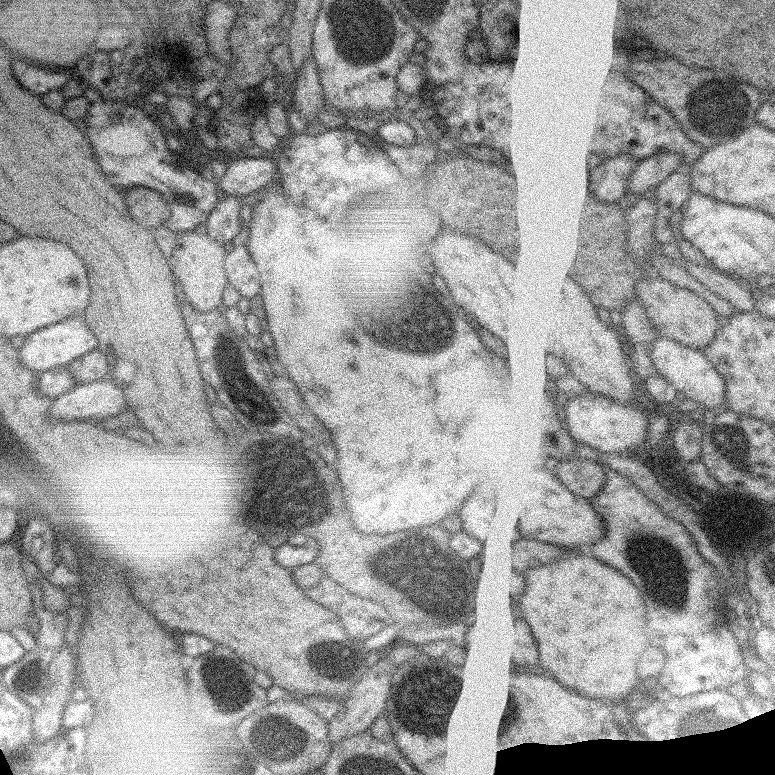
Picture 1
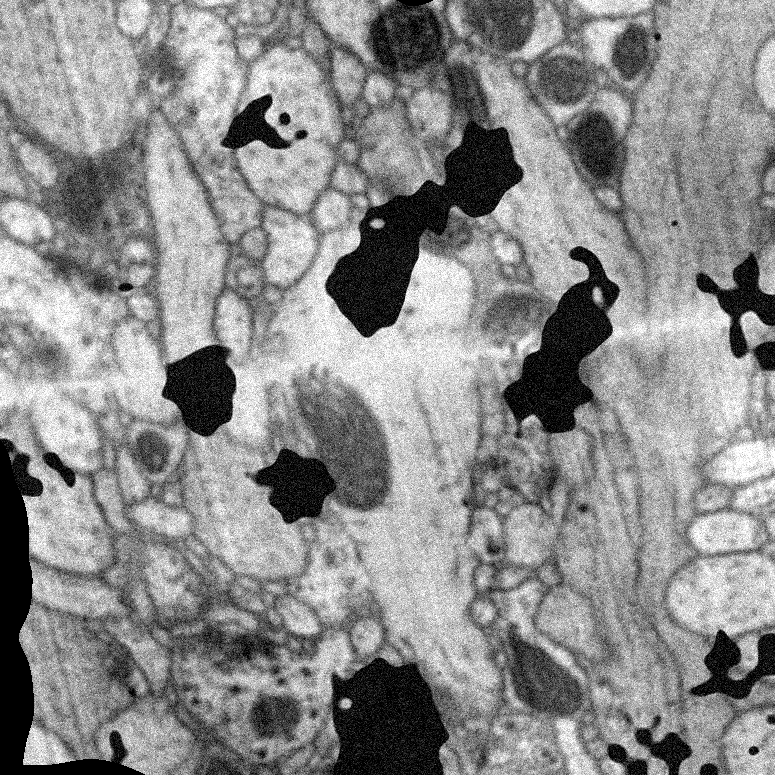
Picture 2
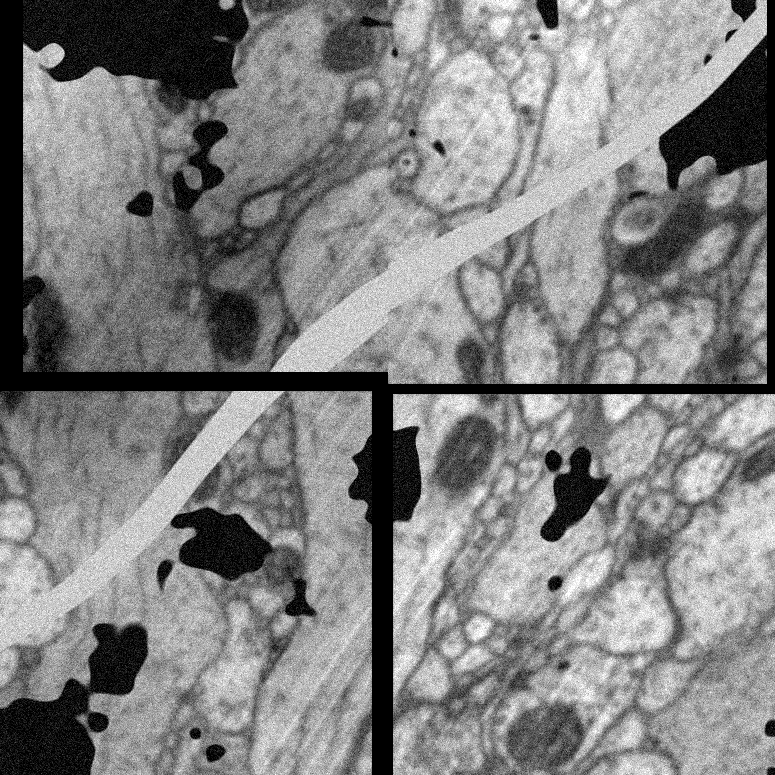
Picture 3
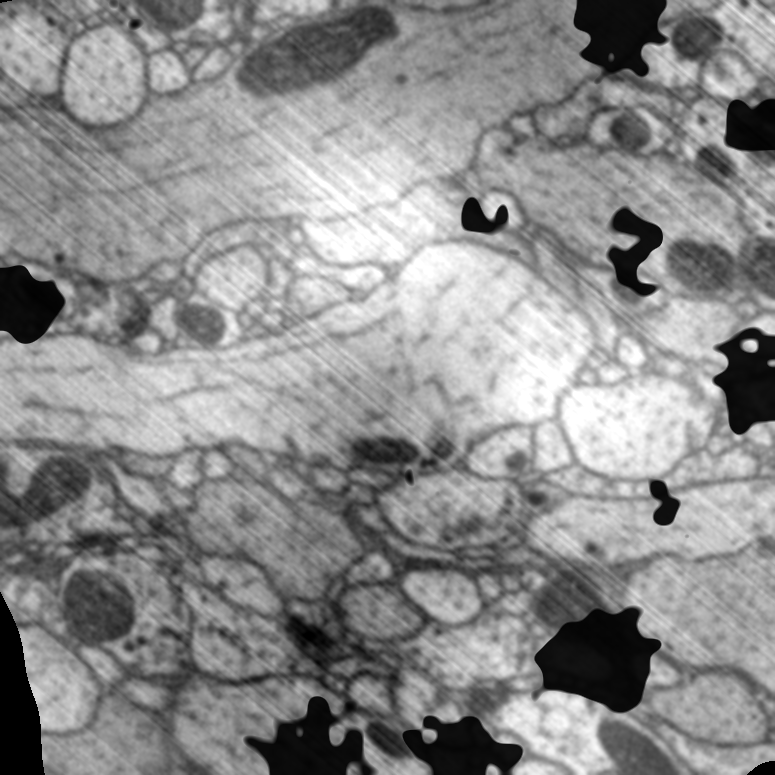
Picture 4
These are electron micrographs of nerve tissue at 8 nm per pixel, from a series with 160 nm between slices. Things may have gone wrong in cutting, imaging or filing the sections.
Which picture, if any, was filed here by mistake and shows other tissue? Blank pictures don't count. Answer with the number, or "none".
none

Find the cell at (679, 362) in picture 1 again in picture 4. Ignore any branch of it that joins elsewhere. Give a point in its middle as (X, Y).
(447, 594)

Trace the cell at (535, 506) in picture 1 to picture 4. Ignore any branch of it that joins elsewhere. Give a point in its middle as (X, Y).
(507, 454)

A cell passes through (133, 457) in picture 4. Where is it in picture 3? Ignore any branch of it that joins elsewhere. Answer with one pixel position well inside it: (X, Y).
(433, 682)

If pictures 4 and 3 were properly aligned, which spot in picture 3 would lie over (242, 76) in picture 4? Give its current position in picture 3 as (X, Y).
(24, 445)

